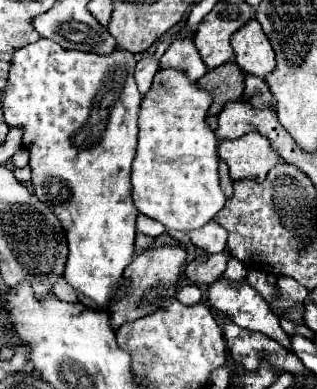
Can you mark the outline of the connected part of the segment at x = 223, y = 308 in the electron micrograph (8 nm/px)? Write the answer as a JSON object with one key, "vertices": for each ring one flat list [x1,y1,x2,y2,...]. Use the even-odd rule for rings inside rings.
{"vertices":[[223,276,213,282,209,288,207,288,207,302,219,310,221,314,225,314,231,322,235,322,237,326,241,328,247,328,247,330,255,330,255,332,263,332,267,334,269,338,277,340,279,344,283,346,289,346,289,336,283,332,283,328,279,326,279,318,269,310,269,304,265,302,265,298,247,284,247,280,243,282,223,282]]}

